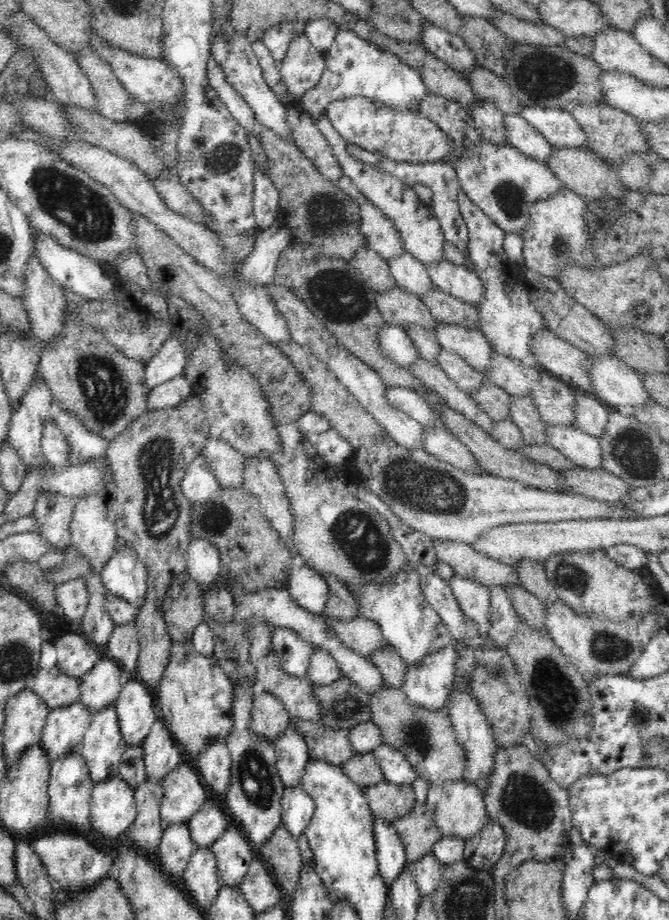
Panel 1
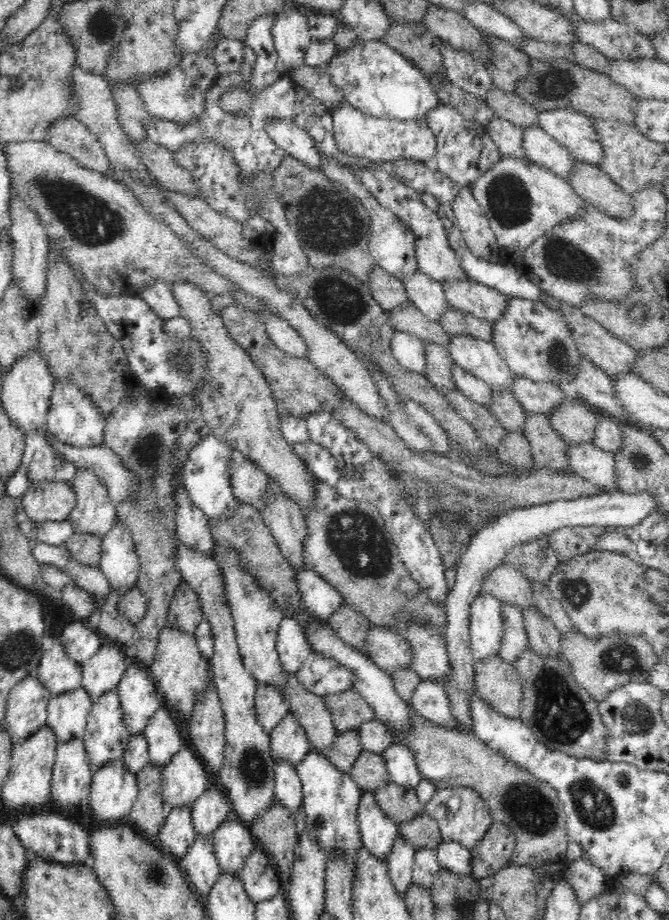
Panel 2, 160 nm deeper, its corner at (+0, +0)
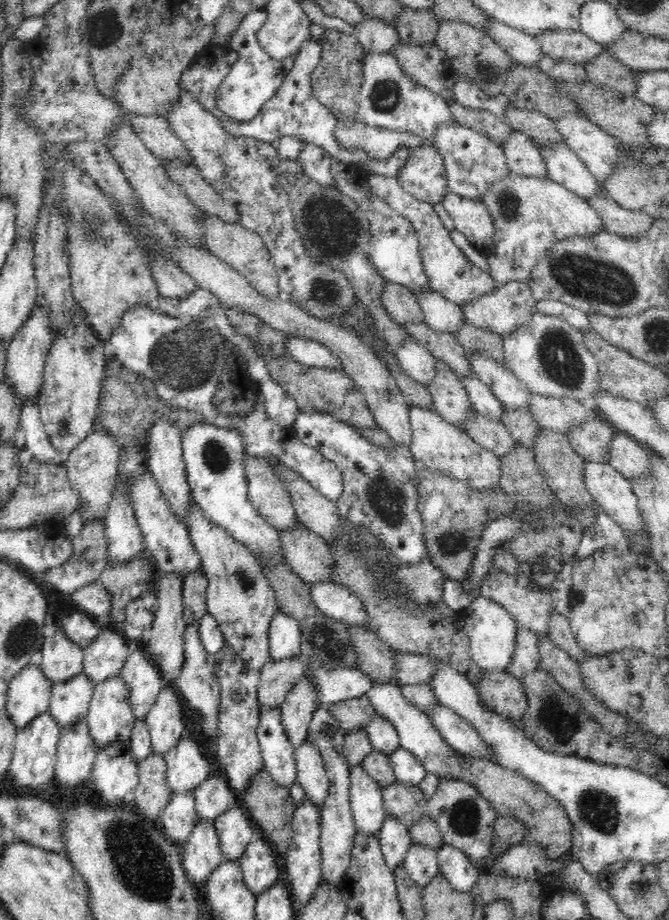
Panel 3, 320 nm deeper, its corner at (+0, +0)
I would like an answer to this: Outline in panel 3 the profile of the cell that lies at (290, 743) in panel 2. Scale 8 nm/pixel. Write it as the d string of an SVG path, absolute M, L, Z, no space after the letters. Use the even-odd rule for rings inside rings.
M306 674L294 684L279 706L282 725L295 750L307 739L312 714L318 710L318 706L322 704L318 700L315 683Z

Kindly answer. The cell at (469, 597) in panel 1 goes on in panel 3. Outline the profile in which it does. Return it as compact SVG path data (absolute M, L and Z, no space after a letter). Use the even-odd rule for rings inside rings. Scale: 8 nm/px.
M479 594L465 611L465 632L470 640L471 658L481 671L507 671L517 650L517 625L514 618L497 602Z

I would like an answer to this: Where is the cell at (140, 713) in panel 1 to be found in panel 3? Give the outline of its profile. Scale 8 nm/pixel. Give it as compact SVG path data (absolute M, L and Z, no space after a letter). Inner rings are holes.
M141 644L133 645L133 651L129 653L120 676L130 687L128 703L134 717L145 719L165 685L158 667Z

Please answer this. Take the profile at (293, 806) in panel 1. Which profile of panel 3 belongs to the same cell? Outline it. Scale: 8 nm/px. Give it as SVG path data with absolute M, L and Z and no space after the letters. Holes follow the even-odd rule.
M279 707L260 709L257 739L266 772L289 789L297 780L295 749L286 735L280 712Z

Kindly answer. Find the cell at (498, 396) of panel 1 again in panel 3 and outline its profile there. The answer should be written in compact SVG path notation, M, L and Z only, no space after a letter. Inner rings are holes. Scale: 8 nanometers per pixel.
M528 409L505 410L501 421L517 444L530 449L534 448L536 436L540 434L540 426Z

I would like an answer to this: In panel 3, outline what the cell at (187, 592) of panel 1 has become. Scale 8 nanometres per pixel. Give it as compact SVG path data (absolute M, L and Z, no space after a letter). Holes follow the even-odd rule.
M196 569L183 577L182 604L183 616L188 626L196 624L207 614L207 582L204 571Z

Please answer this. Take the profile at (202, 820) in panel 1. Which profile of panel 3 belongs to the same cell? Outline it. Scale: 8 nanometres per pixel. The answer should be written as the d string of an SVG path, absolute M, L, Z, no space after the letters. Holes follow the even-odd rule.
M212 774L193 790L196 813L200 819L214 819L226 812L232 805L239 804L234 790L226 777Z

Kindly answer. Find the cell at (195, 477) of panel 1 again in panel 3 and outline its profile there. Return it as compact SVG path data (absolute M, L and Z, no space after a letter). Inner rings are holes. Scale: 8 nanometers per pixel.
M200 421L194 426L187 426L181 435L183 446L183 459L185 460L185 471L191 490L191 498L198 503L198 508L215 525L221 526L226 532L243 543L246 548L265 562L280 562L284 559L282 545L280 544L280 532L277 531L262 515L254 508L248 498L248 481L246 481L246 467L244 467L245 444L244 438L237 430L218 428L213 424Z

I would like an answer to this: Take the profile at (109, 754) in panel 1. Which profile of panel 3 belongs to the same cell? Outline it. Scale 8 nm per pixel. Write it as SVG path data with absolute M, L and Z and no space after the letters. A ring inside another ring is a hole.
M120 675L108 678L95 687L85 719L90 738L94 739L98 750L110 742L124 742L131 738L136 717L128 698L130 687Z

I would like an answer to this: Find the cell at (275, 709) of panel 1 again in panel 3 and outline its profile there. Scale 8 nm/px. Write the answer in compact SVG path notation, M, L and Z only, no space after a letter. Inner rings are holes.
M300 657L270 659L261 669L261 682L257 688L260 709L279 707L294 684L307 672L306 663Z

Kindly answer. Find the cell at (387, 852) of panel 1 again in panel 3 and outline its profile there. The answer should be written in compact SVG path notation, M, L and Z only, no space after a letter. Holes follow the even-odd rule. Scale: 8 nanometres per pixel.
M362 765L350 767L349 803L353 812L355 827L359 834L379 835L382 823L385 821L387 812L383 807L382 789L378 783L366 771Z

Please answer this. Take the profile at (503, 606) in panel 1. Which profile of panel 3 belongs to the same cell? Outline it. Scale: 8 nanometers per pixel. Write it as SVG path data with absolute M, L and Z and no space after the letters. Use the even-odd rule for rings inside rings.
M526 627L517 628L517 650L507 669L510 675L521 680L525 675L539 670L541 657L538 640L538 635Z

